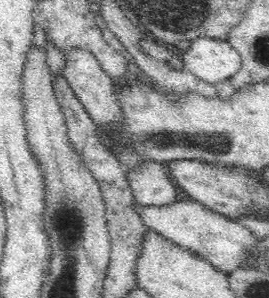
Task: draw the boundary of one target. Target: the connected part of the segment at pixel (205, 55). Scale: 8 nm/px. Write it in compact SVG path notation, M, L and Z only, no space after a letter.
M209 37L195 38L180 58L185 71L215 85L230 80L242 66L242 59L233 46L226 40Z

